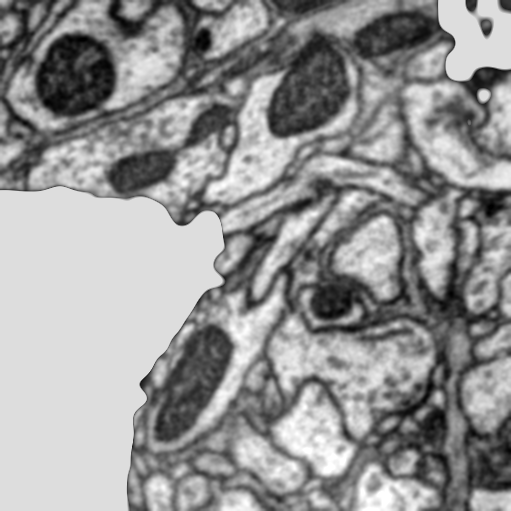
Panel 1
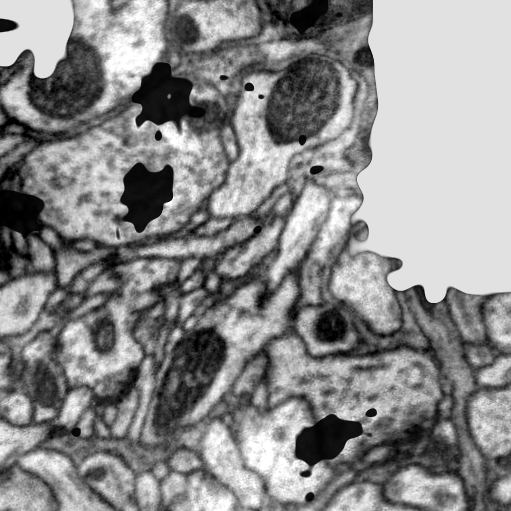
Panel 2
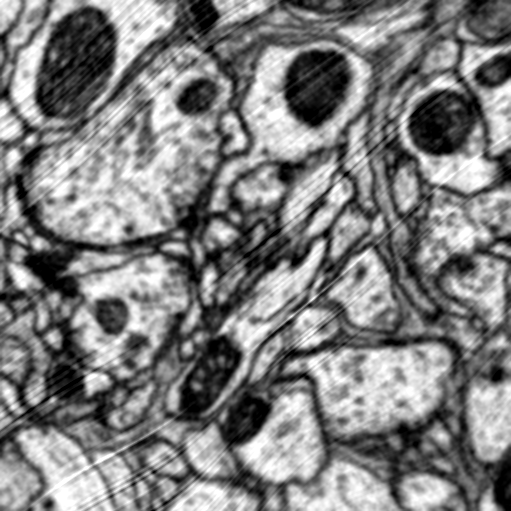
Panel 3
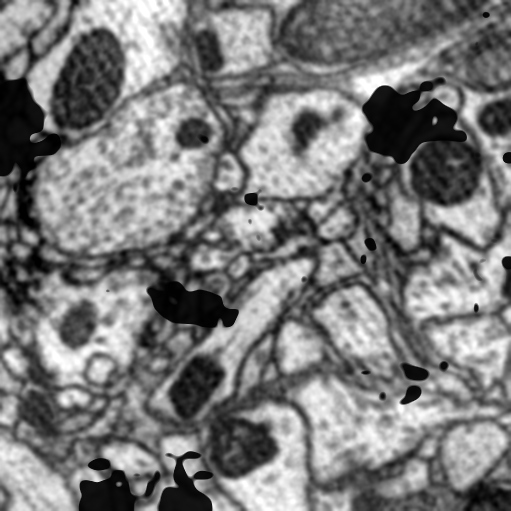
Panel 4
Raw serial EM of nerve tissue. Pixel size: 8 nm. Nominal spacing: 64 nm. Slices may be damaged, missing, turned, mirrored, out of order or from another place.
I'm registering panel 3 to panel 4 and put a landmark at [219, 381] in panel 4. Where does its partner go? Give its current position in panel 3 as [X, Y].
[237, 363]

